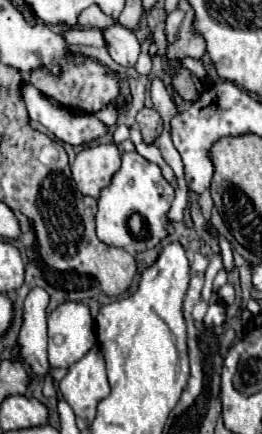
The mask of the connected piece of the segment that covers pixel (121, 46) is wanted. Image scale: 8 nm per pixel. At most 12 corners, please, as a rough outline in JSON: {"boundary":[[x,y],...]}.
{"boundary":[[115,22],[103,28],[111,58],[119,66],[137,64],[141,42]]}

